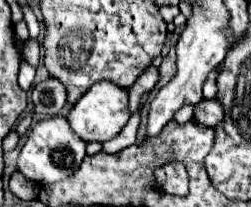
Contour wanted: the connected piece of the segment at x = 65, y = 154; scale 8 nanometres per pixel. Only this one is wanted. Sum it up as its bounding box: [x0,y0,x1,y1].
[17,116,85,184]

